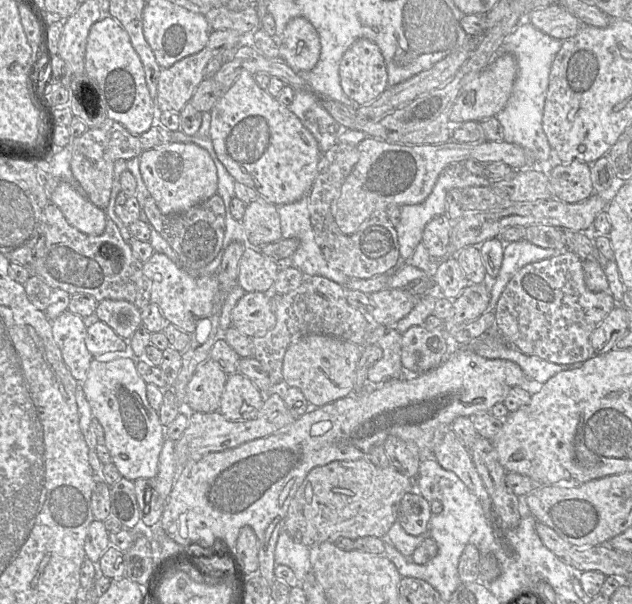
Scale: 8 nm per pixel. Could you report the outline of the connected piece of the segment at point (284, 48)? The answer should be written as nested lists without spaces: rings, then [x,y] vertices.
[[[304,17],[292,18],[281,37],[279,53],[280,58],[295,72],[313,69],[321,53],[317,30]]]

